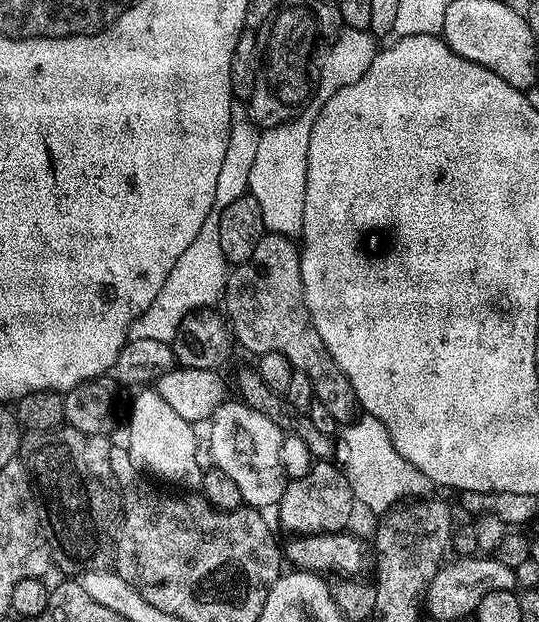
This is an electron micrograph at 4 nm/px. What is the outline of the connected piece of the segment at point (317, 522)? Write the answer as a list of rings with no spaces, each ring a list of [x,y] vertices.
[[[316,461],[305,475],[289,478],[278,504],[280,523],[297,535],[332,535],[344,531],[352,519],[354,500],[344,472],[332,461]]]

